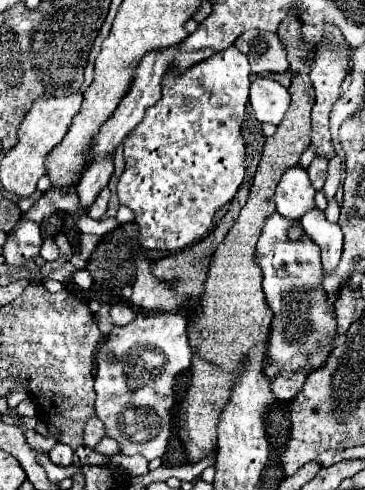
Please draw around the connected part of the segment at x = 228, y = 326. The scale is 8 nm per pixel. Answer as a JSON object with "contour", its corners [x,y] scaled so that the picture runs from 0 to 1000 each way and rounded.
{"contour":[[[789,33],[773,41],[762,57],[762,73],[784,94],[800,171],[789,180],[800,208],[778,245],[762,253],[762,265],[745,282],[729,286],[723,310],[707,335],[707,351],[696,359],[685,400],[658,429],[652,449],[625,469],[608,498],[597,498],[592,514],[581,518],[581,535],[570,543],[564,576],[559,576],[559,604],[548,608],[548,637],[532,641],[515,665],[515,694],[526,710],[526,784],[510,800],[510,812],[493,824],[488,865],[504,882],[493,882],[499,906],[515,922],[515,943],[537,947],[542,939],[564,935],[592,914],[592,865],[614,824],[630,812],[630,792],[663,751],[663,735],[674,731],[679,714],[718,698],[729,678],[740,673],[745,633],[729,616],[718,596],[718,555],[696,531],[701,490],[712,482],[723,449],[756,433],[751,416],[751,388],[778,355],[784,343],[811,339],[827,310],[849,294],[849,224],[860,208],[860,184],[844,159],[855,114],[827,90],[822,73],[822,41]]]}

